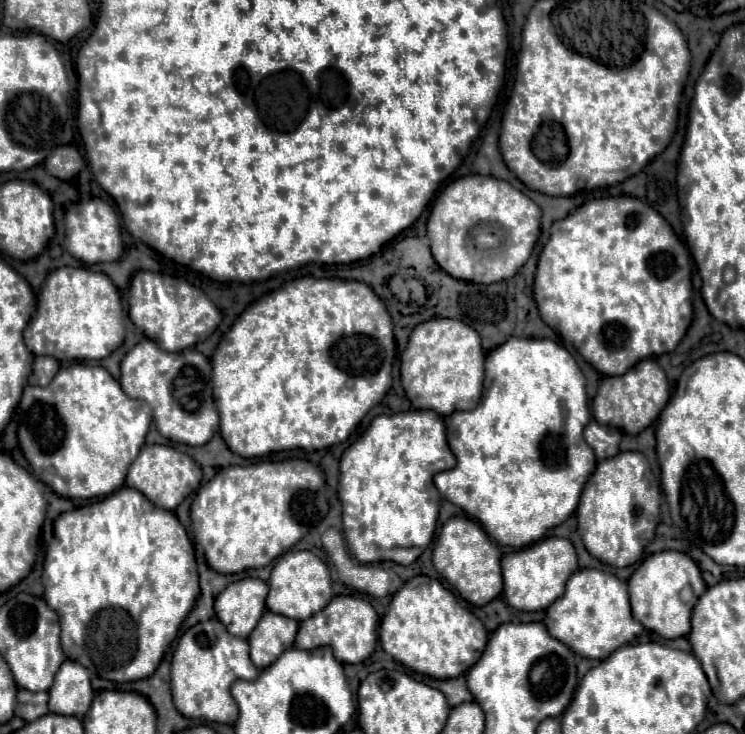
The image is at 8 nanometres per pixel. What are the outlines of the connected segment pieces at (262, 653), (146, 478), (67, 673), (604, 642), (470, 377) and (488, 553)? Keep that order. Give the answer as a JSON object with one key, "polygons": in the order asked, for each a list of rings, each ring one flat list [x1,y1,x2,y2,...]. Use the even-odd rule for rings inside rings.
{"polygons":[[[265,612,265,616,259,620,255,630,247,638,251,646,253,664,259,670,273,664,287,648,293,646,297,630,299,630,297,620,291,620,281,614]],[[143,446,139,456,133,460,125,486,143,492,155,506,165,510,175,510,189,494,193,494,201,484,201,468,183,452,177,452,171,446]],[[65,660,49,690,49,712,83,718,91,708,93,696,95,692,91,688,89,672,81,664]],[[583,568,571,576,567,592,547,608,543,622,553,638,563,642,575,654,593,660,605,660,611,652,643,632,643,626,631,616,627,584,613,574,595,568]],[[433,318,411,332,407,350,401,356,401,382,417,410,433,410,439,416,449,416,457,410,477,406,483,388,483,362,481,338,471,326,461,320]],[[455,516,447,520,433,548,435,570,459,592,463,600,467,600,473,606,485,606,503,592,503,576,499,560,501,550,489,540,483,526,477,520,465,516]]]}

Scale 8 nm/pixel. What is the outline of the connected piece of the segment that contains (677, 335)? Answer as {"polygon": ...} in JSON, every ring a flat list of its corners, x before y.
{"polygon":[[619,196,619,198,597,198,597,200,589,200,587,204,583,204,581,208,577,208,575,212,571,212,567,218,557,220,551,226,551,238,545,244,541,256,539,256,539,264,537,264,537,272,535,272,535,286,533,286,533,296,535,302,539,306,539,314,543,318,543,322,547,326,551,326,553,330,557,330,565,342,573,344,579,354,601,374,605,376,621,376,625,374,629,368,633,368,639,360,643,358,657,358,661,354,673,352,673,348,679,344,679,340,685,336,689,324,691,324,691,316,693,316,693,304,691,304,691,264,689,264,689,252,687,248,679,242,679,238,673,234,671,226,667,224,667,220,655,212,649,204,645,204,643,200,631,198,631,196]]}

